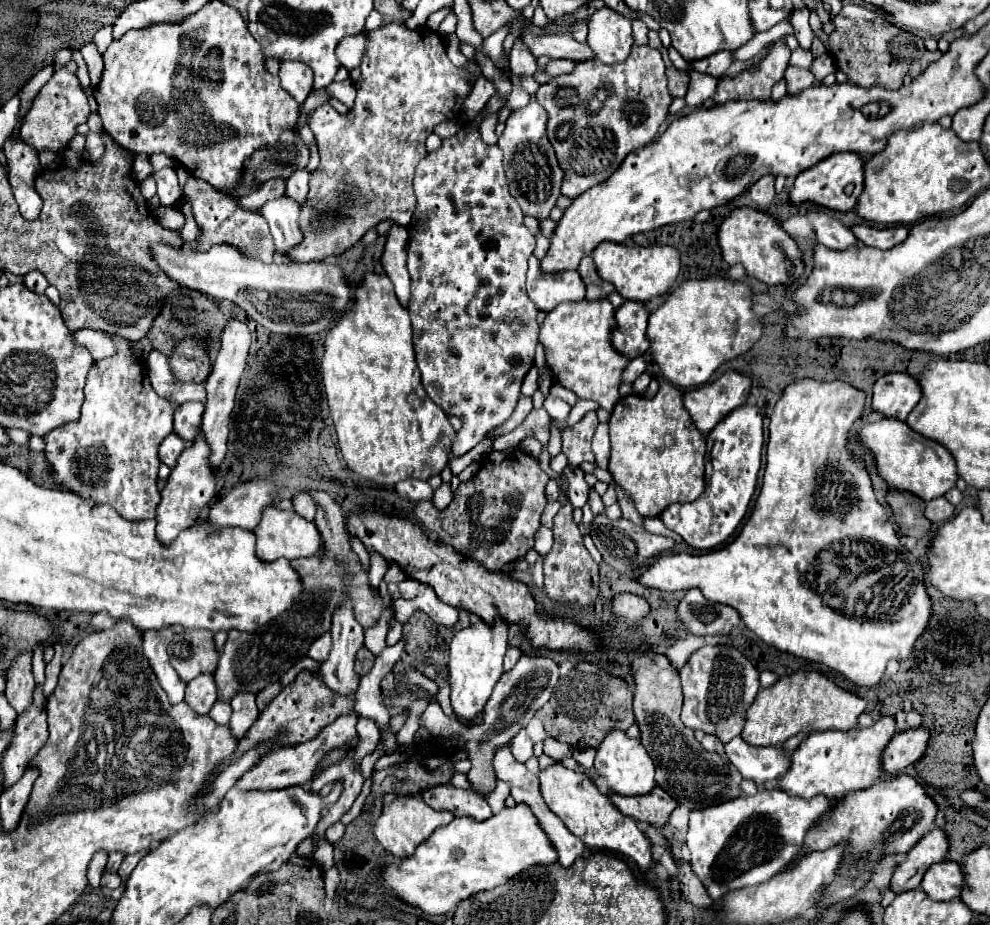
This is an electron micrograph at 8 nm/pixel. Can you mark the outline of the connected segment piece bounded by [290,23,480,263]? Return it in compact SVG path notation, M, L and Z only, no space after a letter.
M388 23L382 29L370 31L368 53L364 55L360 69L362 75L356 81L356 105L350 113L340 115L330 103L324 103L308 117L308 127L316 137L320 165L310 175L310 193L300 211L304 241L290 253L292 261L308 263L340 255L350 245L358 243L368 229L386 219L396 225L408 225L414 213L414 169L418 161L426 157L424 141L434 125L460 115L462 103L480 75L476 61L468 61L466 67L452 65L438 33L426 27L408 29L400 23Z

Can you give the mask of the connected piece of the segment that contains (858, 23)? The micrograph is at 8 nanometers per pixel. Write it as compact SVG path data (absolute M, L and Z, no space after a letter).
M844 5L842 11L832 17L832 23L836 25L836 31L830 35L834 61L838 69L848 75L848 81L862 87L878 83L888 89L900 89L910 63L926 53L920 37L888 23L874 11L868 11L860 5Z

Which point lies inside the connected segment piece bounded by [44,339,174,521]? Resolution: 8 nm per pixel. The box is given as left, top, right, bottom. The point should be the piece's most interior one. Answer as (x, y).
(110, 454)

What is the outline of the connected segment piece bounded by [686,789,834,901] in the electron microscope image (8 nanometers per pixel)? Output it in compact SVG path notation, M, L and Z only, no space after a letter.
M774 789L692 811L686 833L692 871L706 887L712 901L720 901L720 887L734 891L764 883L794 861L806 831L818 817L828 815L832 805L834 801L822 795L814 799L798 799Z

